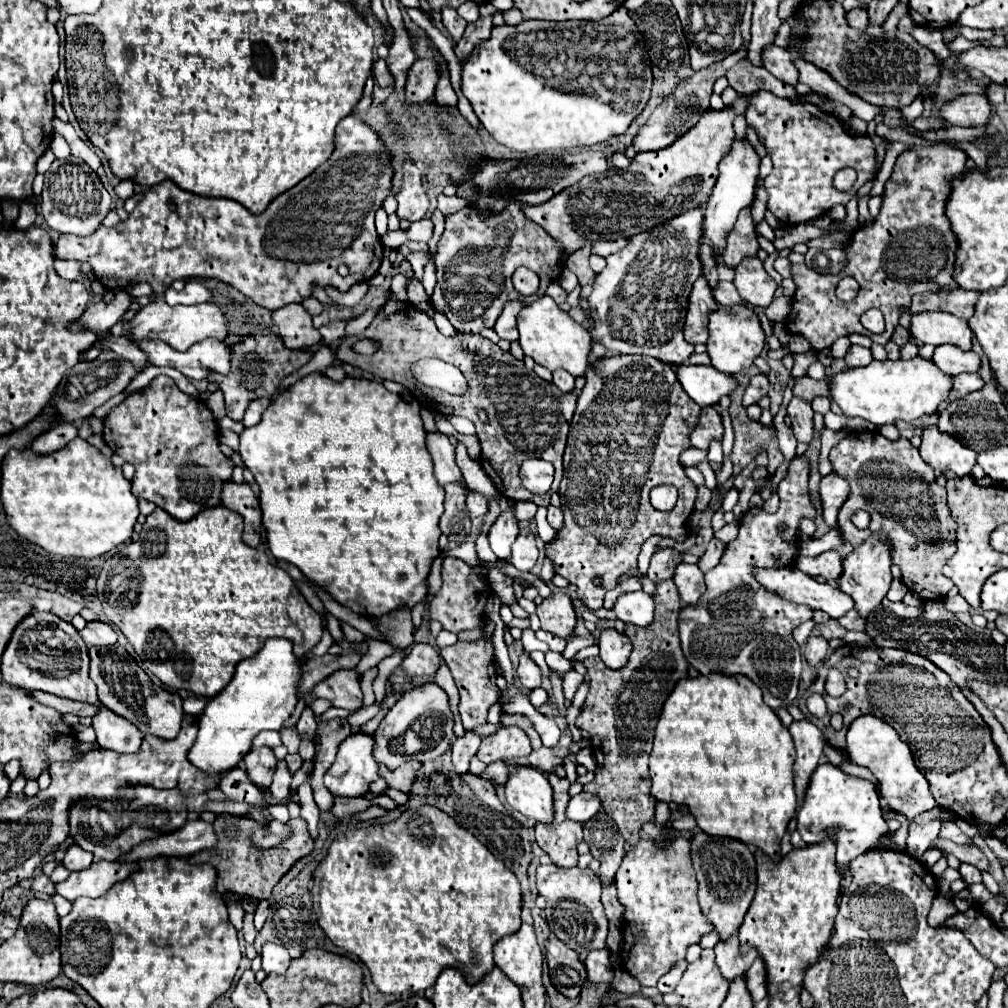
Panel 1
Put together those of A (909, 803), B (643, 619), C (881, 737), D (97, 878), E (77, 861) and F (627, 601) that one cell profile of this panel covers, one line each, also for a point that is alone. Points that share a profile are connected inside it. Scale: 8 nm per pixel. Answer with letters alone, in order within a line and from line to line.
A C
B F
D
E

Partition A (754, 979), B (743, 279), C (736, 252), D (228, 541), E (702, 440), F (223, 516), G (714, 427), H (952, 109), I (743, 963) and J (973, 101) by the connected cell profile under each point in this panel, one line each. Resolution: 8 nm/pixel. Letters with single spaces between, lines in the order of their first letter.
A
B
C
D F
E G
H J
I

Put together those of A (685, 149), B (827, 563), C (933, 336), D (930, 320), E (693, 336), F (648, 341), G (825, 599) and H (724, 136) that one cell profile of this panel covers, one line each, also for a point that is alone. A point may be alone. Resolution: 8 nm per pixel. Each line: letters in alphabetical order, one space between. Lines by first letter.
A H
B
C D
E
F
G

